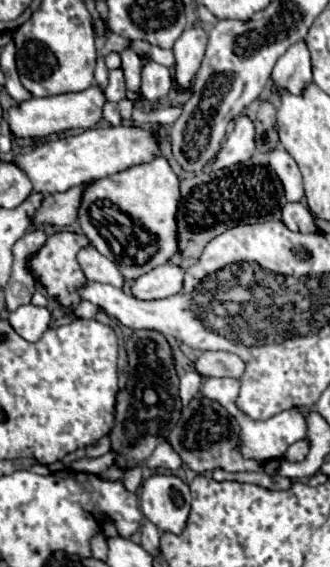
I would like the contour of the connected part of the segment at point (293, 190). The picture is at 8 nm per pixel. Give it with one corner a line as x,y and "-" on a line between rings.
277,147
277,149
273,149
273,153
269,153
269,163
285,187
287,201
301,201
303,199
303,181
301,181
301,173
299,173
299,167
293,161
293,157
283,147

